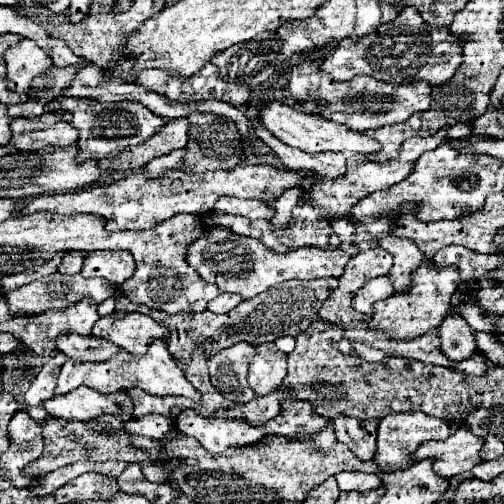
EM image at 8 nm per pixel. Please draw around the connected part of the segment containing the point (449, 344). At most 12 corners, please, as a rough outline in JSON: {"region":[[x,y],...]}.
{"region":[[454,311],[440,325],[440,347],[452,361],[478,351],[474,329]]}

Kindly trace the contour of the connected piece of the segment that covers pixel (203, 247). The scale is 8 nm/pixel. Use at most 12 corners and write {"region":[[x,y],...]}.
{"region":[[206,229],[186,263],[242,299],[288,279],[340,277],[350,255],[274,255],[230,229]]}

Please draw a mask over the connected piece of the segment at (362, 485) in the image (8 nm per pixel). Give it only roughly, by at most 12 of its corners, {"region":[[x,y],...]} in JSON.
{"region":[[338,473],[340,491],[368,491],[382,485],[378,473]]}

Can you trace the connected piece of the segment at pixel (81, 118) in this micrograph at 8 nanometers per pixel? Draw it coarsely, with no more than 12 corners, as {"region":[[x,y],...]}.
{"region":[[56,97],[72,113],[80,151],[114,157],[164,119],[136,101]]}

